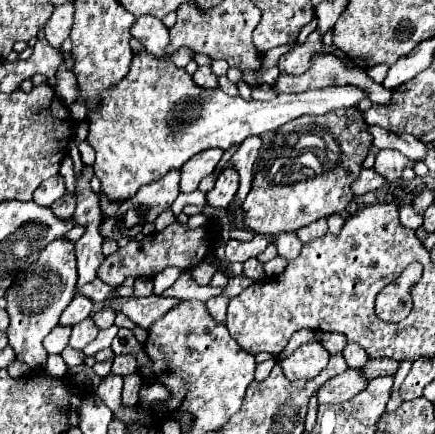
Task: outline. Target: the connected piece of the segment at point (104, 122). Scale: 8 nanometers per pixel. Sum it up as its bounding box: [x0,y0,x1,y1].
[87,52,369,202]

